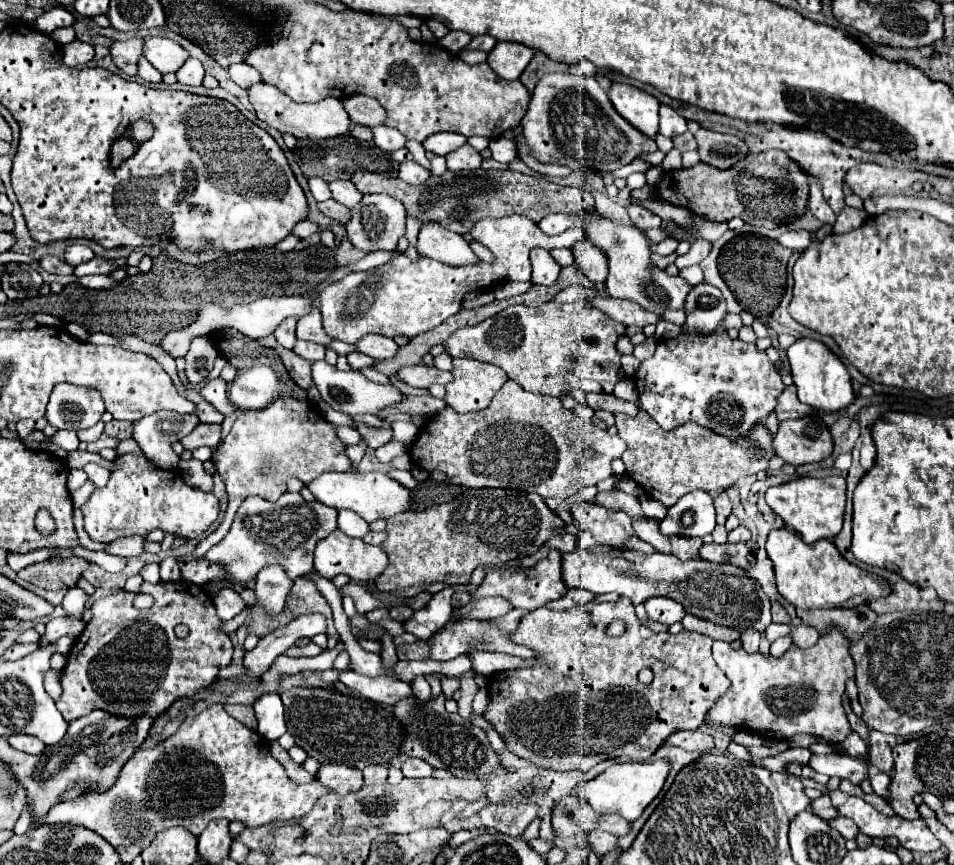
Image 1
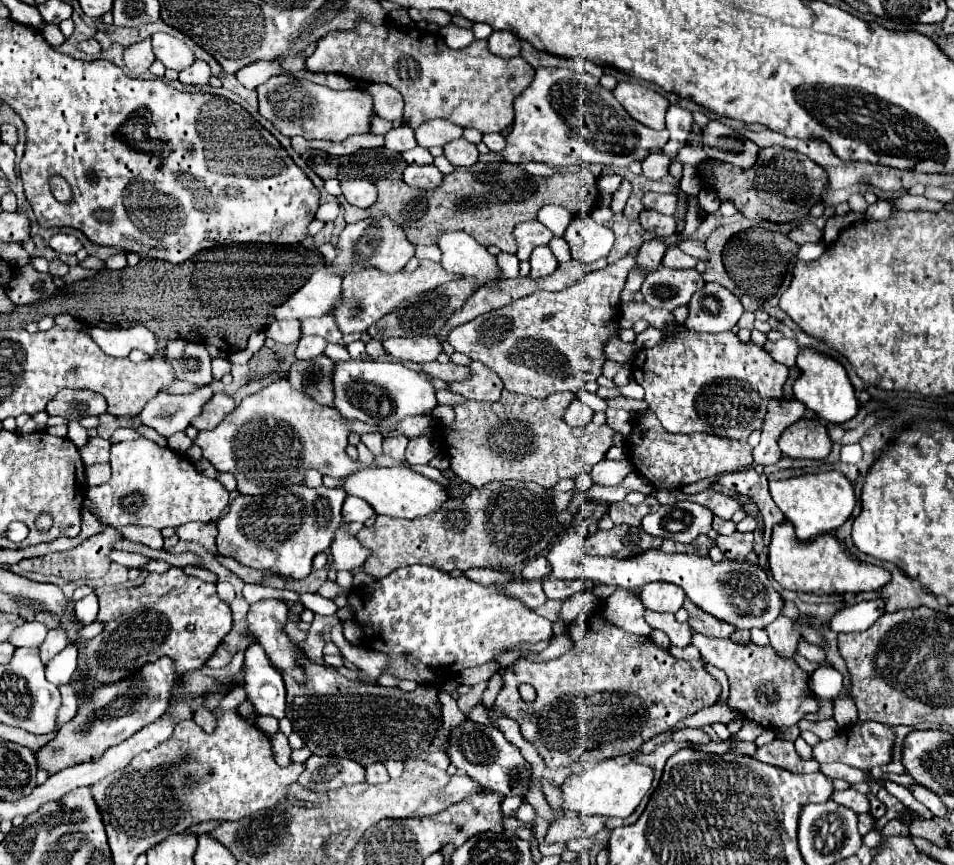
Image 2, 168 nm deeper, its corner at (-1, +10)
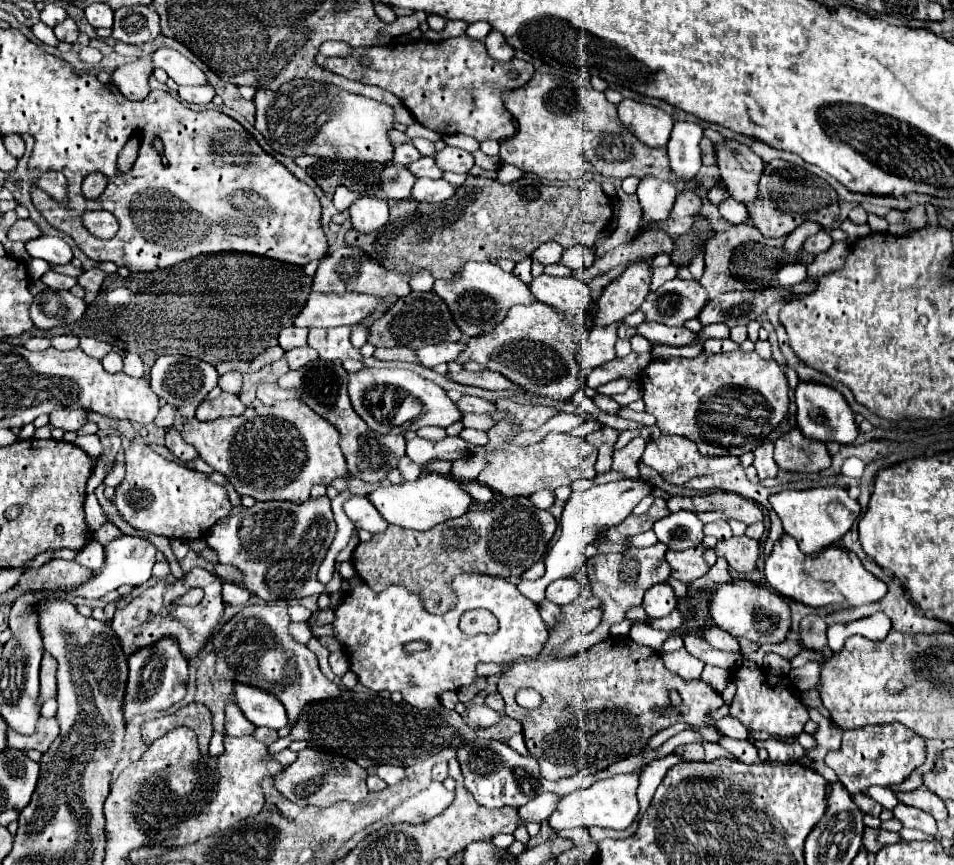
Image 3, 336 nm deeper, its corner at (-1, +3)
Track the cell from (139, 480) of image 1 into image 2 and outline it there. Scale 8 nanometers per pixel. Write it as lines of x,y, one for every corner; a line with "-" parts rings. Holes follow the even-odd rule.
135,439
111,445
113,477
101,487
89,487
91,499
99,517
109,525
141,525
141,527
179,527
189,521
217,521
229,503
229,491
217,481
209,479
193,467
193,463
171,451
159,447
149,439

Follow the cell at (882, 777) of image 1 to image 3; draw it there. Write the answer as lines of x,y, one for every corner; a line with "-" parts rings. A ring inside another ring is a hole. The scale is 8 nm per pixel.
897,804
897,806
893,808
893,814
895,814
895,818
899,818
899,820
903,822
903,826
907,826
907,828
917,828
917,830
929,834
929,836
935,836
935,834
937,834
935,820
933,820
927,812
919,810
919,808
911,808
911,806
907,806
907,804

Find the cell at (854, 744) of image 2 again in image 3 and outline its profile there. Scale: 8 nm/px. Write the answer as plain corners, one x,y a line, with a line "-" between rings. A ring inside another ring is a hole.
899,722
863,726
843,732
843,744
839,750
825,756
825,764
835,770
849,794
857,794
867,786
893,786
903,782
911,770
925,762
925,738
911,732

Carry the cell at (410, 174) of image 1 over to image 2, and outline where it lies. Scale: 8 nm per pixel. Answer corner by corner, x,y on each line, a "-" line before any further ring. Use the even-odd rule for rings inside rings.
409,165
403,173
403,181
413,189
435,189
443,183
443,173
435,165

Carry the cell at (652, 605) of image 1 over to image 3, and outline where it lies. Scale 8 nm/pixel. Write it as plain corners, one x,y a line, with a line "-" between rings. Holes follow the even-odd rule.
657,584
655,588
647,590
647,596
643,600
643,608
649,618
663,618
669,616
677,606
677,596
673,588
665,584

